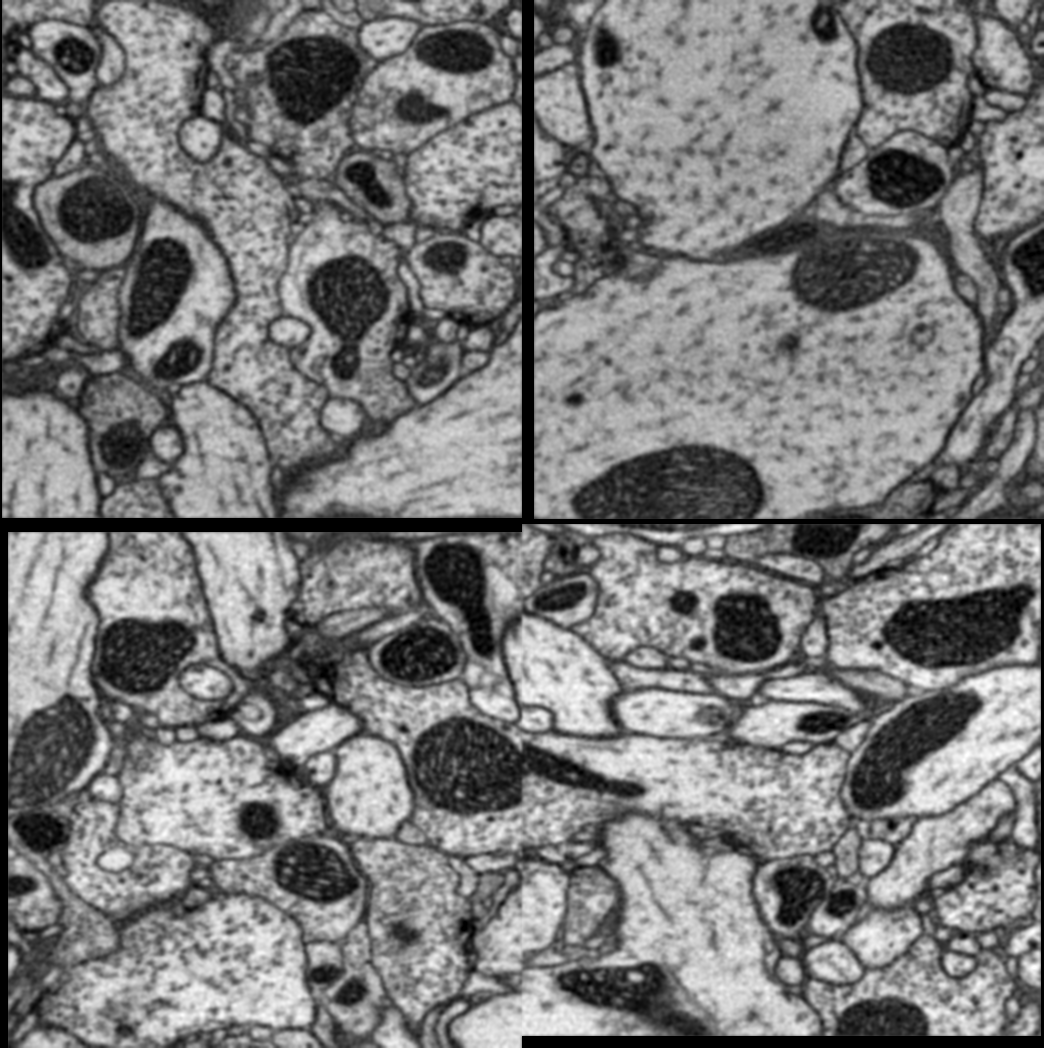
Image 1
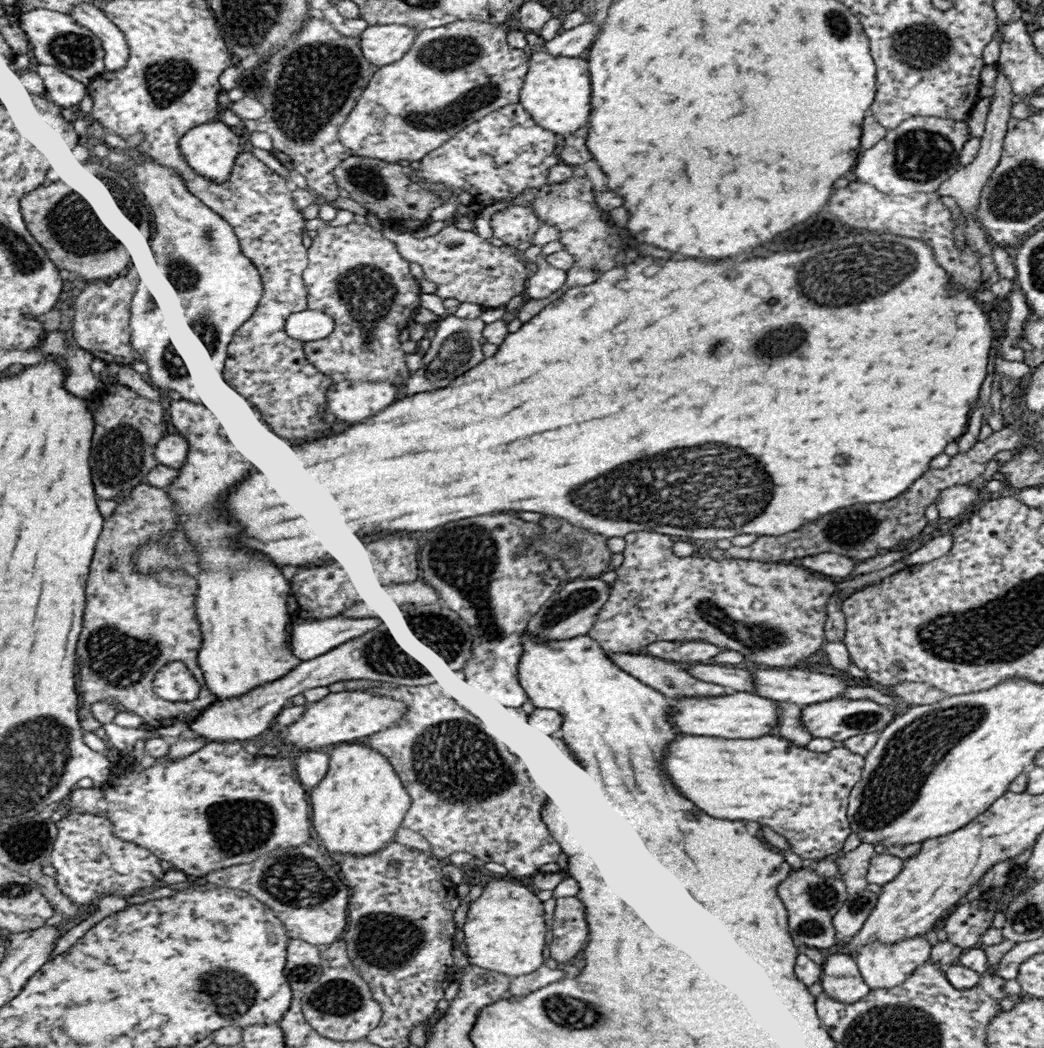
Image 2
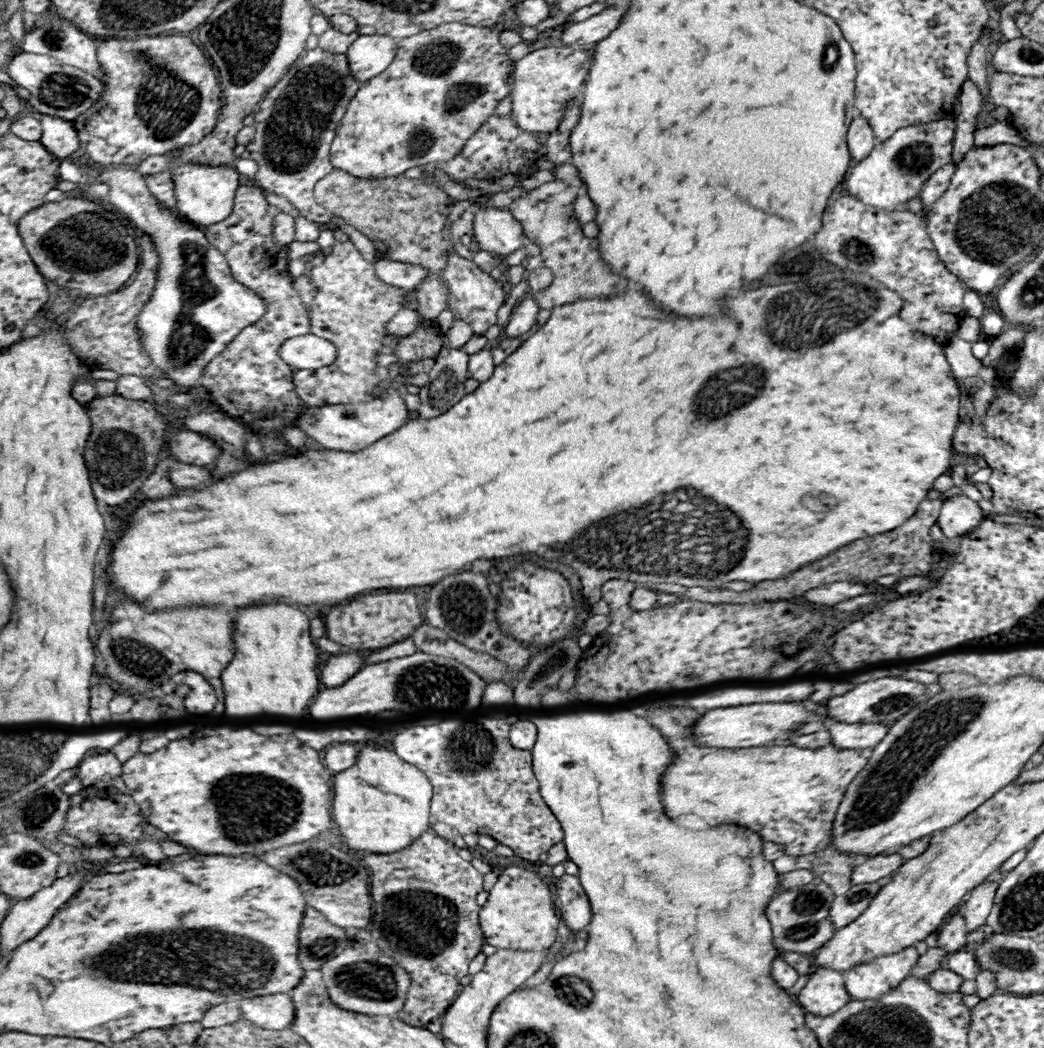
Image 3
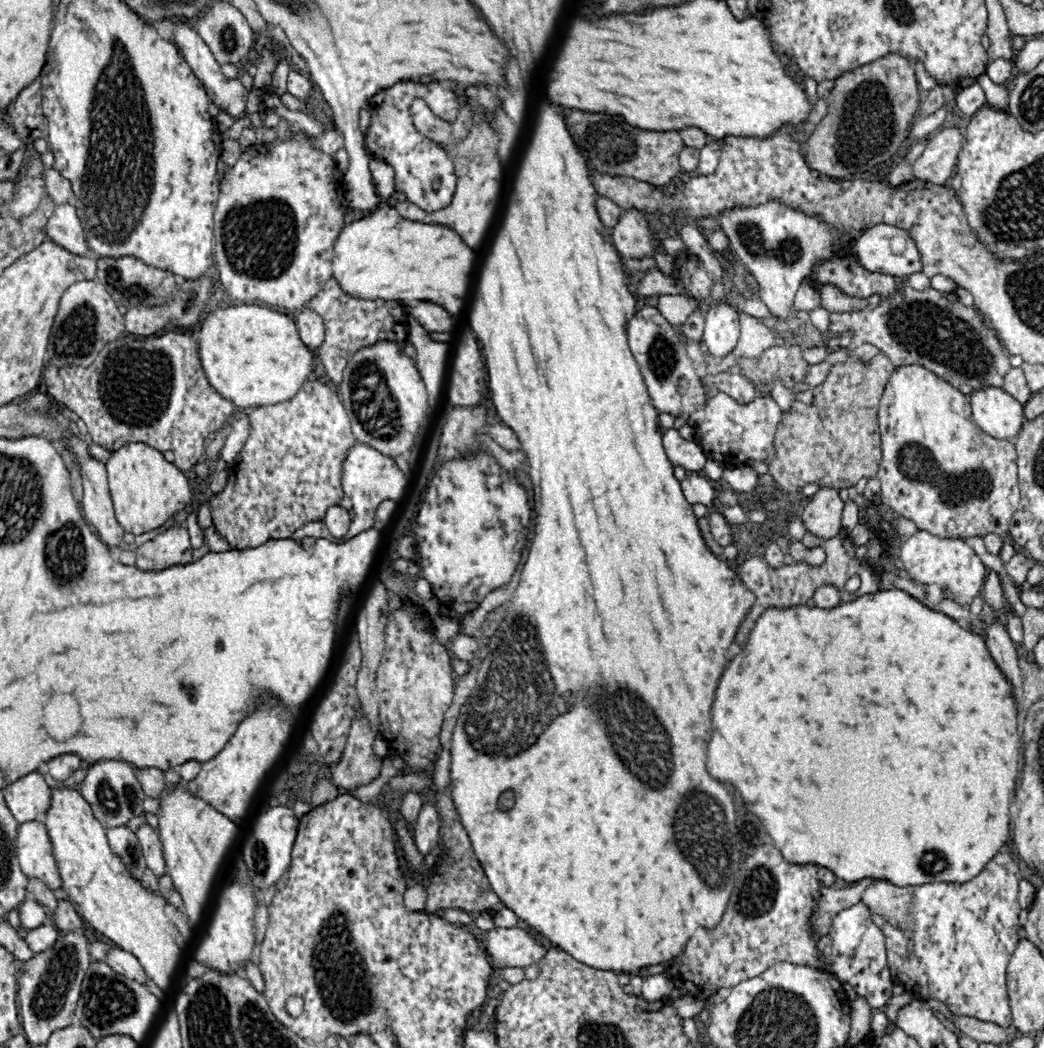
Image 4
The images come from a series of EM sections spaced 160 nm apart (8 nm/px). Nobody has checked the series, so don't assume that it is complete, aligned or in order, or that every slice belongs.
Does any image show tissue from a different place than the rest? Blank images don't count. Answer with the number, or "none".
none

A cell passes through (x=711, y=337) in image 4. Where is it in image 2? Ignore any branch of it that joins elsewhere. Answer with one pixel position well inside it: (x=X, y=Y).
(x=307, y=325)

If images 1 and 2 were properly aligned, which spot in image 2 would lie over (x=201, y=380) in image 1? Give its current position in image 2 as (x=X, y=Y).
(x=190, y=394)

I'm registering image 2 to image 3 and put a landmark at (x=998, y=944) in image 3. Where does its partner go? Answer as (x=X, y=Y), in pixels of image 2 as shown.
(x=1009, y=947)

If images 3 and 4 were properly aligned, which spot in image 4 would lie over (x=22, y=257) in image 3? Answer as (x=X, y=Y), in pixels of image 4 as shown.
(x=854, y=63)

